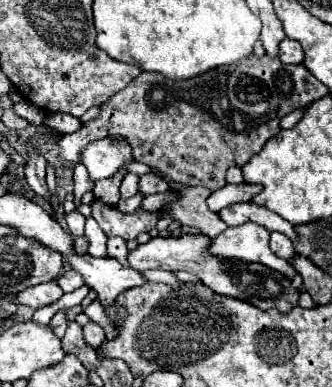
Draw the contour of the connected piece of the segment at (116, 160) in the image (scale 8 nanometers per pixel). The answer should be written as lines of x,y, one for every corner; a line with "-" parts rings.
110,137
98,139
82,151
82,163
92,181
112,177
128,161
132,161
132,149
126,139
118,139
118,143

